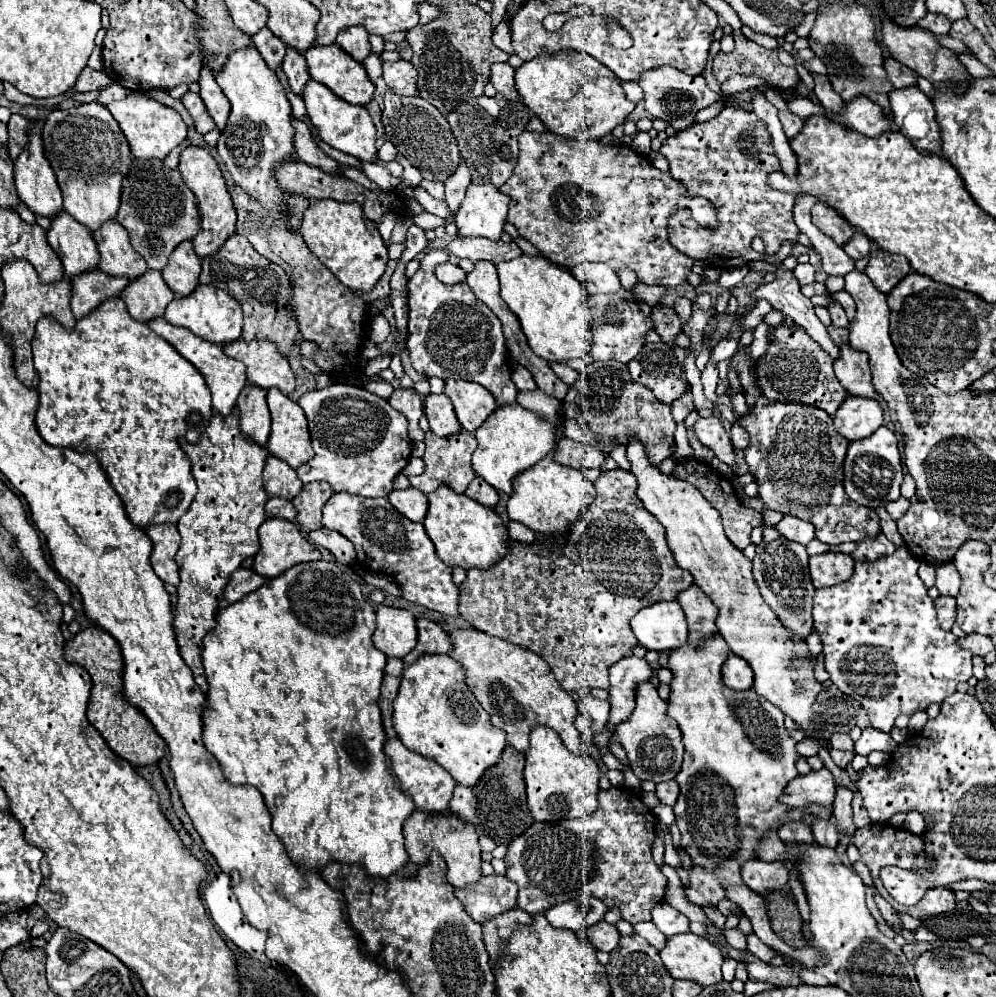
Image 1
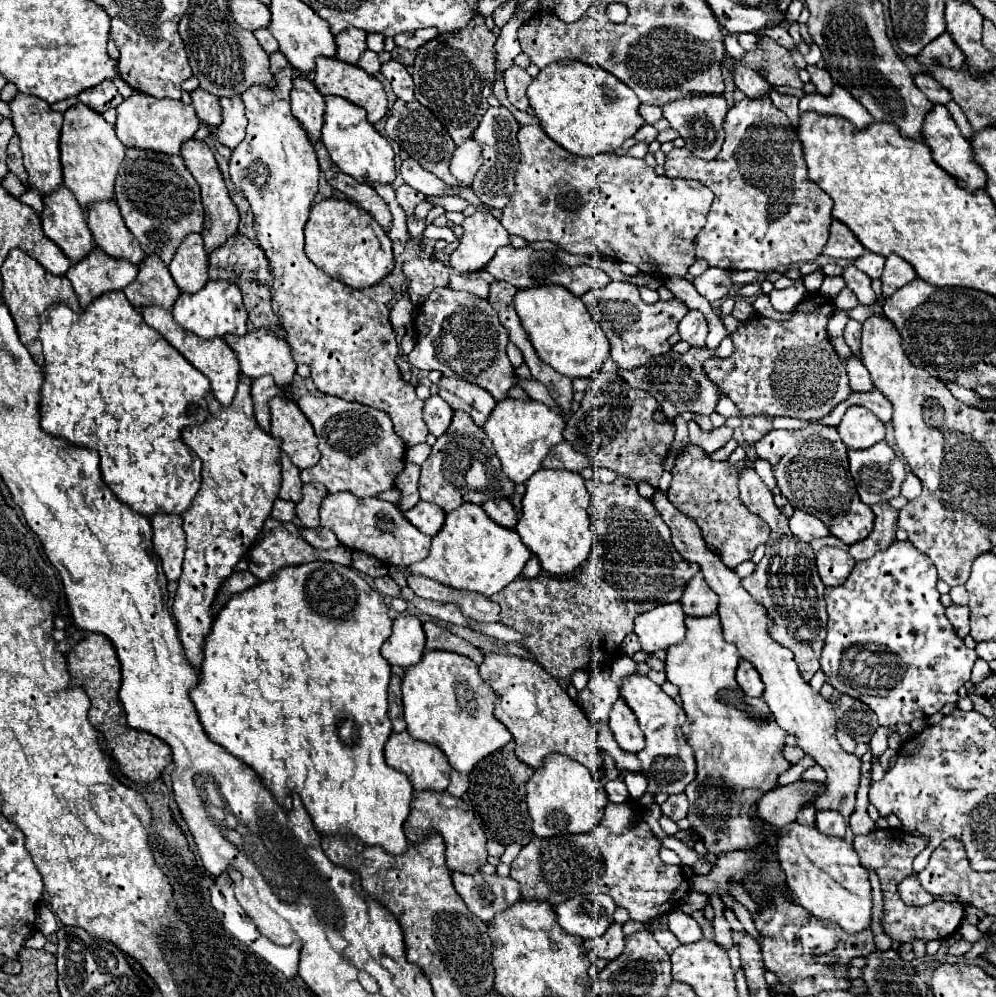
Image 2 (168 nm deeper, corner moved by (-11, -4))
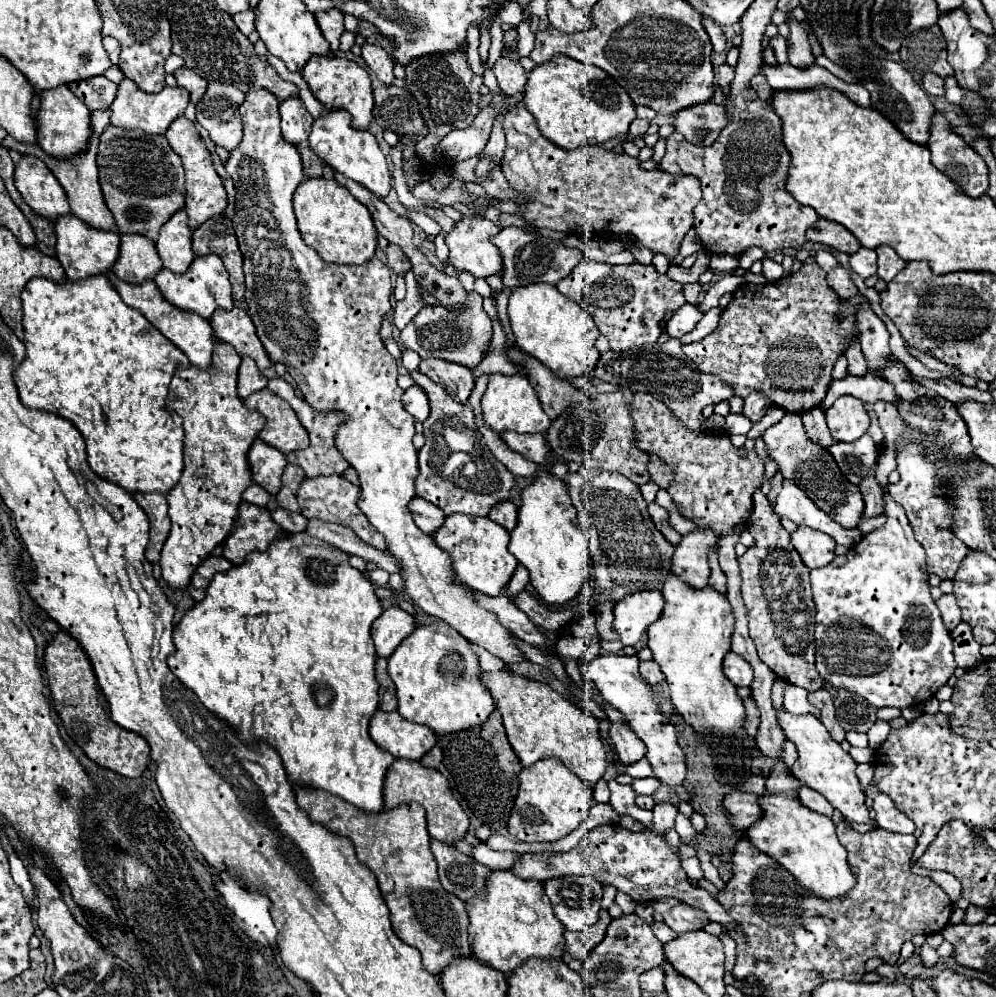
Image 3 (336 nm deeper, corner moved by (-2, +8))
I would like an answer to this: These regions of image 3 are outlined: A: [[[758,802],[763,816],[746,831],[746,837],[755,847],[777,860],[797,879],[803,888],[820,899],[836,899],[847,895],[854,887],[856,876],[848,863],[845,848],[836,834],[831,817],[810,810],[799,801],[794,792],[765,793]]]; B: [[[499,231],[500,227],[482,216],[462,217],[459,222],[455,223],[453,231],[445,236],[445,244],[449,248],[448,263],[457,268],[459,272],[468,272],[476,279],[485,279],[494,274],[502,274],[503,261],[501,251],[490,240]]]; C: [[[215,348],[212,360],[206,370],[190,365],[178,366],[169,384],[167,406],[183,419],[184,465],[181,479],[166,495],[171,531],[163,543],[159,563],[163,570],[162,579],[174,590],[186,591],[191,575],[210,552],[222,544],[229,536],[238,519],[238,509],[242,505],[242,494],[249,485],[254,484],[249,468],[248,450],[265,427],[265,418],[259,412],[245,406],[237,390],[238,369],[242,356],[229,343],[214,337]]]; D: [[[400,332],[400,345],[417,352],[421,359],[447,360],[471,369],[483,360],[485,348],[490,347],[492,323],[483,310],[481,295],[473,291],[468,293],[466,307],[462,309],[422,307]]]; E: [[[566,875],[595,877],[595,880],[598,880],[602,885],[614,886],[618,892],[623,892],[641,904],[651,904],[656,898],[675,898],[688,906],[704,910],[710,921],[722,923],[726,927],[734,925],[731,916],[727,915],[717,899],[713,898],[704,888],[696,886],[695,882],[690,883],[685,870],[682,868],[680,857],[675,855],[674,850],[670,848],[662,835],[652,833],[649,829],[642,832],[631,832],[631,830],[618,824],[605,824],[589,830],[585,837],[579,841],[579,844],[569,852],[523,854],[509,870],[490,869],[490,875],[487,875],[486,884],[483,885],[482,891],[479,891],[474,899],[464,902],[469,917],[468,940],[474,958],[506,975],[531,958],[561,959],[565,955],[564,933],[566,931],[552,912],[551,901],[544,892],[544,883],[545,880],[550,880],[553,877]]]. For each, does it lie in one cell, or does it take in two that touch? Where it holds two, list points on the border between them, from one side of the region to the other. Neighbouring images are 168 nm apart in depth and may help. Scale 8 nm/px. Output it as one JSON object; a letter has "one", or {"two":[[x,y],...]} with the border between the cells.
{"A":"one","B":"one","C":"one","D":"one","E":{"two":[[509,869],[520,877],[536,879],[543,883]]}}

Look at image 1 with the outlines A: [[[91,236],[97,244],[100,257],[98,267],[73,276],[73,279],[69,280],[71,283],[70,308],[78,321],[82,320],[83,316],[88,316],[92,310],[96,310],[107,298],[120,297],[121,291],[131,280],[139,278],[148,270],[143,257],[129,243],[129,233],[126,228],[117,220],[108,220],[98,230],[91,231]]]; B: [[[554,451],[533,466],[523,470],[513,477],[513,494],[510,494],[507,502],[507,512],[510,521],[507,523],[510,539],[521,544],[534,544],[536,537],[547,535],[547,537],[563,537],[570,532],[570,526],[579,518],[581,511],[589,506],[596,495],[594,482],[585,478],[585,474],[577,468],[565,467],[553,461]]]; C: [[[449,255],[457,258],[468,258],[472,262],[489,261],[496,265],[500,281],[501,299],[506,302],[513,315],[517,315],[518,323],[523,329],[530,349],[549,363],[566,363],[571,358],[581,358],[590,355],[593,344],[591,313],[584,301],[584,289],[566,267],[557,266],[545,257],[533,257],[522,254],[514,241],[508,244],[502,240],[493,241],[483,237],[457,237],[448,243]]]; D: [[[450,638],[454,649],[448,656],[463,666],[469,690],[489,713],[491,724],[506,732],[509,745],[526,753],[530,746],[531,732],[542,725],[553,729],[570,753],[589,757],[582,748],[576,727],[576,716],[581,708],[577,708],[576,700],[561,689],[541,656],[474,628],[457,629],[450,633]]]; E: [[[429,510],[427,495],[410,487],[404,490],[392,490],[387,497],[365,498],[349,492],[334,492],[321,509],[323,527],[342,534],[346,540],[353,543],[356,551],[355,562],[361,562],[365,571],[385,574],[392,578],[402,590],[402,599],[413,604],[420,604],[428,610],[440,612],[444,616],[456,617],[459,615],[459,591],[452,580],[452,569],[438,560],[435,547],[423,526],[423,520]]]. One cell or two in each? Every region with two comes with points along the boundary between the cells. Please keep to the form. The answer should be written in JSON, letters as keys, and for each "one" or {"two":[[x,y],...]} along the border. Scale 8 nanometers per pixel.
{"A":{"two":[[97,267],[108,275],[125,275],[130,280]]},"B":{"two":[[510,521],[514,520],[518,524],[523,524],[527,528],[532,529],[537,535]]},"C":{"two":[[521,252],[517,257],[495,264]]},"D":"one","E":{"two":[[387,497],[386,499],[402,515],[412,521],[421,523]]}}

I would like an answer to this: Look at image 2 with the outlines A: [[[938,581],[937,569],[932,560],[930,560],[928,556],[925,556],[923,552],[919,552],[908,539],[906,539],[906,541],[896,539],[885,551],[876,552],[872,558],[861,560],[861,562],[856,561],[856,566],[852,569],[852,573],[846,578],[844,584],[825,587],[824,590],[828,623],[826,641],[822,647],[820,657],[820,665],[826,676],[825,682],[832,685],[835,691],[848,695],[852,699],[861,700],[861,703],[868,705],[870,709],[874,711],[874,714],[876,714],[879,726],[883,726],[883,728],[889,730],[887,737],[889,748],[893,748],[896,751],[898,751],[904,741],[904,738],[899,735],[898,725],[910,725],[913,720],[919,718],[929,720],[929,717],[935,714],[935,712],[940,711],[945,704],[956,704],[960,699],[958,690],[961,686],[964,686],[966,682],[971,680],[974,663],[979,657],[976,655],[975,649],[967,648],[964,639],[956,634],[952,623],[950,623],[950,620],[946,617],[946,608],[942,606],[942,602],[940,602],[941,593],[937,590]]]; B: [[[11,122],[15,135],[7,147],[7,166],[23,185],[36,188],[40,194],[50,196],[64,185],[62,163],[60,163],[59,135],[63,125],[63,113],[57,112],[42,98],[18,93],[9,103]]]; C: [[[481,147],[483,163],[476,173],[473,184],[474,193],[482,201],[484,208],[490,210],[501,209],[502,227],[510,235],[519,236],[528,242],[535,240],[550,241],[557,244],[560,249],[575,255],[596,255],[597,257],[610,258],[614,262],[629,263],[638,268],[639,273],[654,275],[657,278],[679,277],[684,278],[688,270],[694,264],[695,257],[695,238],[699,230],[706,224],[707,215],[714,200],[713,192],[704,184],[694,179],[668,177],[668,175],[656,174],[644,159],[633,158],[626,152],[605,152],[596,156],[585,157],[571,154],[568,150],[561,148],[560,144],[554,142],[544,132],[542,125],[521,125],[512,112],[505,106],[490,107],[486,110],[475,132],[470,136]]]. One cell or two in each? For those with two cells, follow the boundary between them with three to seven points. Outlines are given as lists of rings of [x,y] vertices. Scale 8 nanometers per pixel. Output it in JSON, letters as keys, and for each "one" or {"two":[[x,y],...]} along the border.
{"A":"one","B":{"two":[[15,135],[20,141],[19,147],[22,154],[22,165],[27,174],[27,184]]},"C":{"two":[[521,125],[516,137],[520,157],[514,173],[514,189],[502,209]]}}

